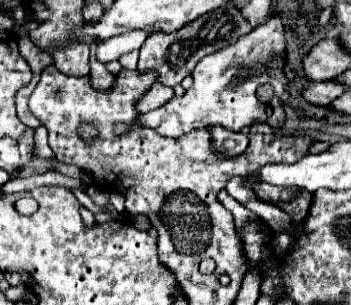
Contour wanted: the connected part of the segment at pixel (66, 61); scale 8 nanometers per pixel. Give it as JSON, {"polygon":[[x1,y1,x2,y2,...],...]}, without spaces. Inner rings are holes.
{"polygon":[[70,45,68,49,60,49,56,53,52,53,56,67,66,73,66,75,76,75,76,77,84,77,90,73,90,47,88,45]]}

